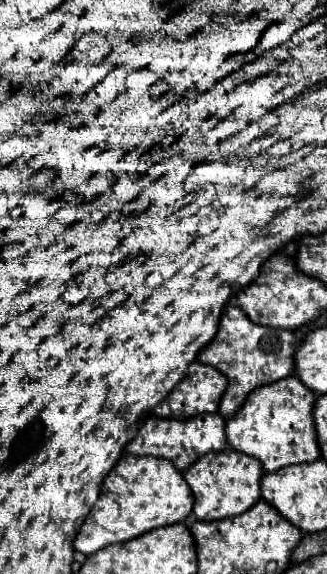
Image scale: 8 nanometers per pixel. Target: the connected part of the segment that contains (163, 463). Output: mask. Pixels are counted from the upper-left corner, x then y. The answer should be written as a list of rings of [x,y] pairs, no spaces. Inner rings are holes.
[[[123,454],[103,481],[99,498],[85,518],[73,546],[85,556],[97,550],[137,538],[153,528],[183,522],[193,510],[193,494],[183,474],[171,462],[155,456]]]

